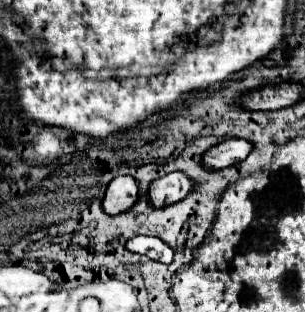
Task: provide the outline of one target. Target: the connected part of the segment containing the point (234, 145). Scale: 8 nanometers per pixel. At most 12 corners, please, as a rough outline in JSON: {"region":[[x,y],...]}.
{"region":[[231,138],[203,154],[209,170],[245,160],[253,146]]}

